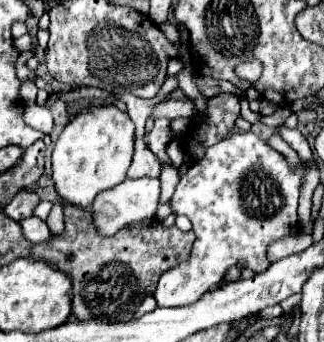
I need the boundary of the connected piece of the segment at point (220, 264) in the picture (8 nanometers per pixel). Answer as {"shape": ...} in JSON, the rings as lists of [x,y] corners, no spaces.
{"shape":[[[251,131],[227,135],[217,145],[207,147],[205,157],[185,171],[171,199],[173,213],[187,215],[189,221],[193,223],[193,233],[197,235],[197,241],[193,243],[193,251],[187,263],[179,263],[177,267],[173,267],[173,271],[165,271],[165,275],[161,275],[159,285],[153,293],[157,305],[183,307],[195,303],[203,293],[207,293],[213,285],[217,285],[223,279],[225,271],[231,265],[237,265],[239,261],[243,261],[245,267],[253,269],[255,273],[265,271],[269,265],[265,255],[267,245],[285,235],[297,233],[297,199],[301,181],[303,171],[301,173],[291,171],[285,157],[275,149],[271,149],[263,139],[259,139]]]}

